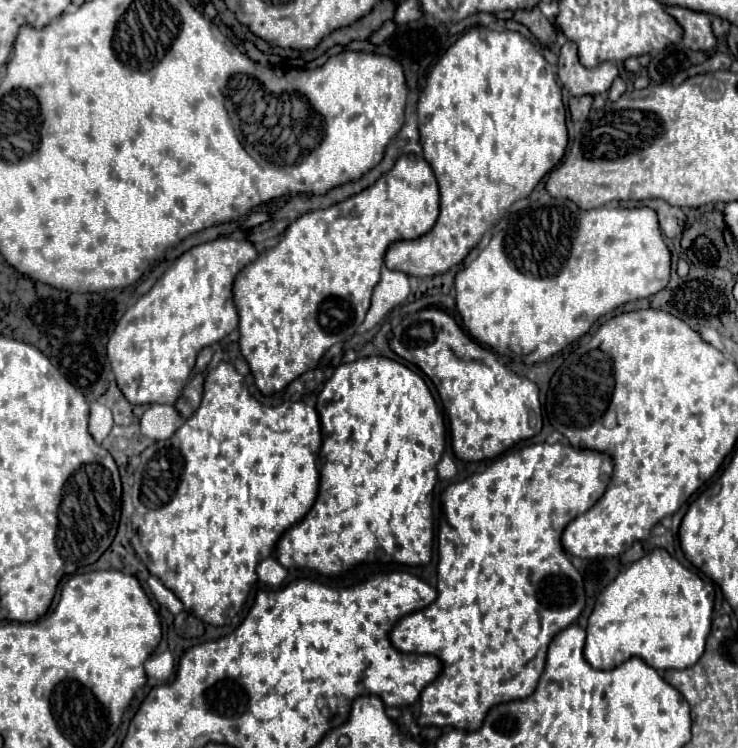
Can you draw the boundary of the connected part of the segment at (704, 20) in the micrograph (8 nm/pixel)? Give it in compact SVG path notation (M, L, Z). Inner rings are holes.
M665 5L665 11L675 17L683 29L683 45L693 51L711 51L715 47L715 35L711 29L711 19L707 13L699 13L687 7Z

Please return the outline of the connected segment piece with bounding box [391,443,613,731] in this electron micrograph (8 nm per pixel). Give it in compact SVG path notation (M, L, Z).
M539 443L539 445L527 445L509 451L495 463L491 463L483 473L475 473L467 477L461 483L451 483L445 493L443 493L443 519L445 519L445 535L439 541L439 565L437 565L437 599L407 617L403 617L391 631L391 643L395 649L403 653L429 653L441 659L443 671L441 675L429 683L423 693L421 693L421 715L419 723L421 725L439 725L439 727L455 727L455 729L465 729L465 731L477 731L483 725L485 715L489 713L491 707L499 703L509 703L515 699L525 699L529 697L539 681L539 675L545 669L545 657L547 657L547 647L551 639L569 627L579 613L585 607L585 587L583 587L583 577L581 573L573 567L569 561L567 553L561 547L561 533L567 523L571 523L575 517L583 515L587 509L591 509L601 495L605 493L609 481L613 477L613 459L607 453L591 451L591 449L575 449L569 443Z

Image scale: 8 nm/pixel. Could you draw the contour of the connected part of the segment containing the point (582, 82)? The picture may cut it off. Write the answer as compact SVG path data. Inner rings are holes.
M567 41L561 47L559 53L559 79L575 97L581 95L599 95L605 93L613 79L619 75L619 69L615 63L601 63L593 69L587 69L579 63L577 57L577 45L573 41Z

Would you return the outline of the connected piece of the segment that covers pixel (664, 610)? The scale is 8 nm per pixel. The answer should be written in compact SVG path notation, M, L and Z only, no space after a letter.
M653 549L639 561L631 563L621 571L615 581L611 581L597 597L593 613L587 625L587 639L583 655L595 669L613 669L629 657L641 657L647 665L657 671L665 669L687 669L693 667L703 655L705 641L711 633L711 613L713 613L713 595L703 579L685 569L675 557L665 549Z

